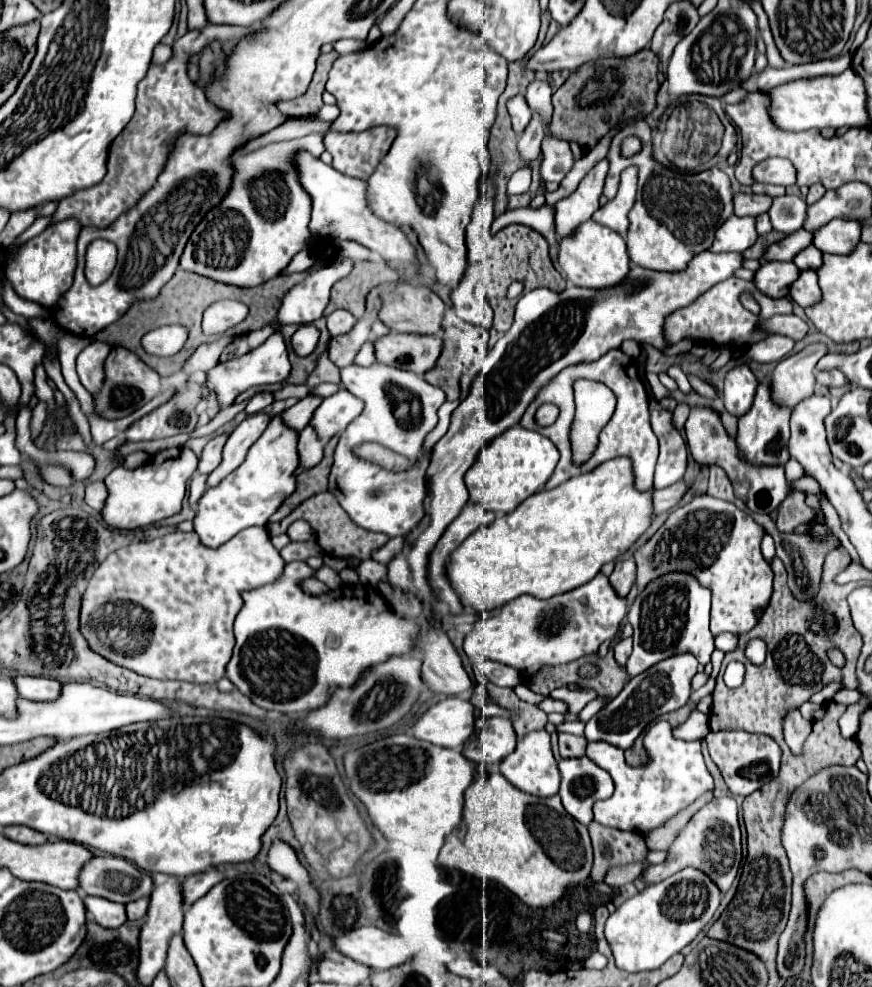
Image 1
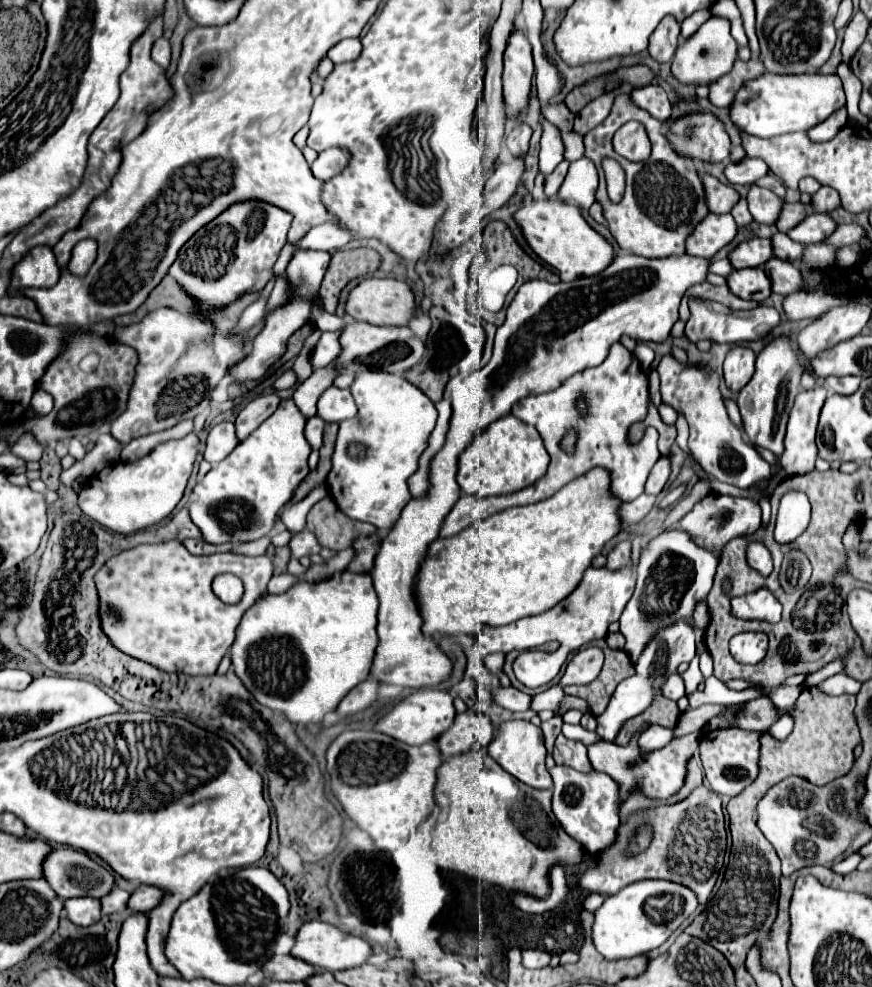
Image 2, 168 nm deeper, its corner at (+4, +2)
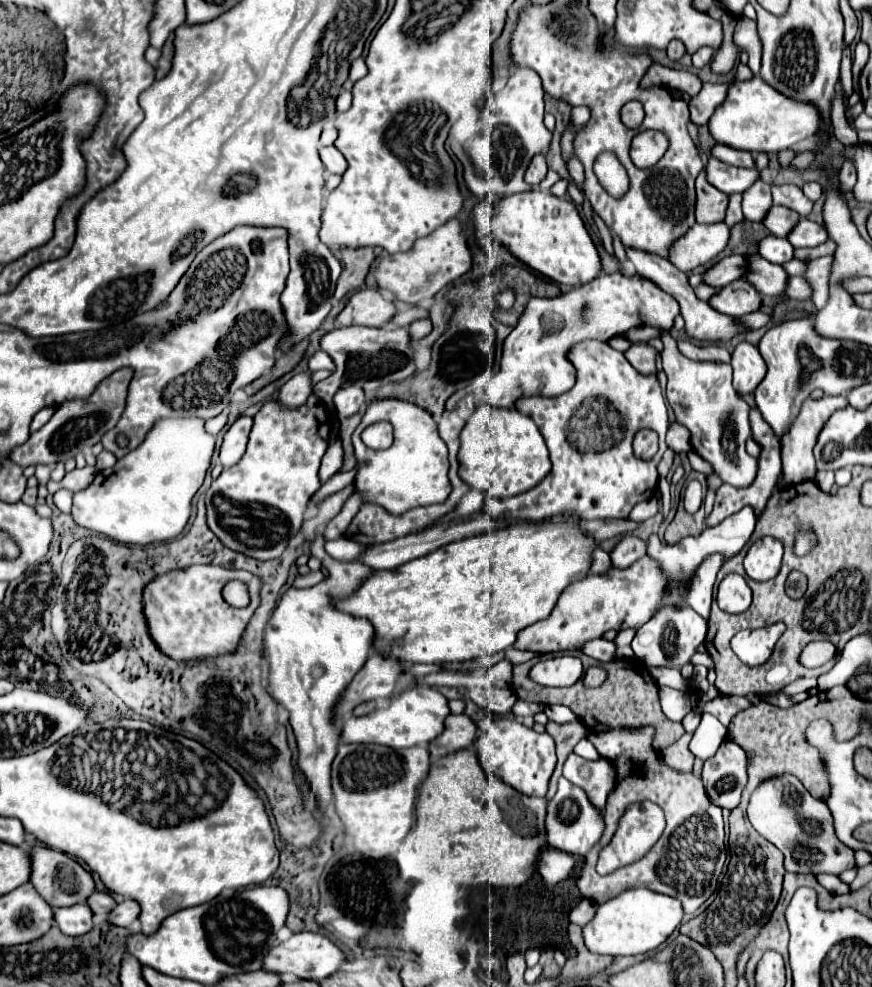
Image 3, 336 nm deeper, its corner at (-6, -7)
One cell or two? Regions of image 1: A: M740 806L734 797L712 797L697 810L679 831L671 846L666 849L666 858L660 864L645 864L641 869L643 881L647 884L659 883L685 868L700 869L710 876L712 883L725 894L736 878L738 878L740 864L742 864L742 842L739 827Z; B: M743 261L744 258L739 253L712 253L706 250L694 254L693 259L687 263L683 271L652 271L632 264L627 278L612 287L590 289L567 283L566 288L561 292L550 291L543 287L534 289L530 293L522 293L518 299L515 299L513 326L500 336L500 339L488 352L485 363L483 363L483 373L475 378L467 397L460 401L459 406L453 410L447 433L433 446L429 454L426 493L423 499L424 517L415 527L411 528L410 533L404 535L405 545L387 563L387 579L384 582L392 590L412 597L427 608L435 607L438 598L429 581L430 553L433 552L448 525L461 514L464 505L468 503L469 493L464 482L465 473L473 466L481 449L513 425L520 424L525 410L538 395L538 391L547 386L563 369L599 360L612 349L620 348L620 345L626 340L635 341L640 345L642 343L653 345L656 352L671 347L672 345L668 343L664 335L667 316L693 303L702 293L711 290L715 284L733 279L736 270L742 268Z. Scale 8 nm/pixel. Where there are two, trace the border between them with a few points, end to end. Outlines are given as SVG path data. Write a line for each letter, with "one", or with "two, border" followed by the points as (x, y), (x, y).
A: one
B: one

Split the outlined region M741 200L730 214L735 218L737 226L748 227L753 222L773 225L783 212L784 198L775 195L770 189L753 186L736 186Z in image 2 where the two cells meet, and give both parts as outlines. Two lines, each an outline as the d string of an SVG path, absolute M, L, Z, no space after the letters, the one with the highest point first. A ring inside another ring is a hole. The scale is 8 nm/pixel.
M754 184L749 187L746 201L754 222L768 226L775 226L783 212L783 204L786 203L784 198L775 195L770 189Z
M736 186L736 190L740 193L741 200L737 205L735 205L734 209L731 209L730 214L735 218L735 222L737 222L737 226L740 227L748 227L753 224L754 219L751 216L751 213L748 209L748 204L746 201L746 195L748 195L748 186Z

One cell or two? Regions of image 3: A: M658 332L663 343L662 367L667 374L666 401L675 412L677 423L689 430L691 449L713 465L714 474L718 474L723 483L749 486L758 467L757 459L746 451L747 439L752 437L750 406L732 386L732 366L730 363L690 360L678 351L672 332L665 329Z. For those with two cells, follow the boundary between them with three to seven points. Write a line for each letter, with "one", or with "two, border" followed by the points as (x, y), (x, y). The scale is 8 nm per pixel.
A: one

